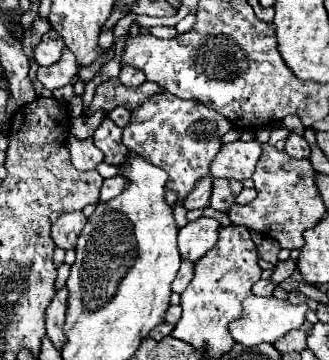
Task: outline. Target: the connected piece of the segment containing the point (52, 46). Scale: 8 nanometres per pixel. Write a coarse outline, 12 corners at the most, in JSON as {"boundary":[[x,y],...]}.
{"boundary":[[53,28],[35,46],[39,66],[55,64],[65,50]]}

